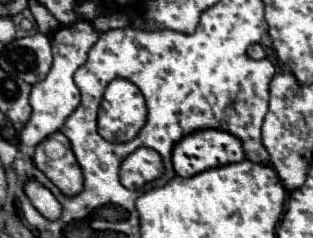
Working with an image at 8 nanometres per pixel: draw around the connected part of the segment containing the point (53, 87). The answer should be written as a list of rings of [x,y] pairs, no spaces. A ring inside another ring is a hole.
[[[82,18],[76,20],[74,24],[60,26],[60,30],[56,30],[50,36],[54,64],[52,64],[48,76],[44,80],[40,80],[40,94],[38,94],[38,90],[32,92],[32,116],[30,116],[28,124],[22,126],[18,132],[20,144],[36,146],[44,138],[48,138],[50,134],[60,130],[64,120],[76,110],[76,106],[80,104],[80,90],[76,88],[72,74],[76,72],[76,68],[80,68],[86,62],[88,50],[96,44],[96,40],[98,40],[98,30],[92,26],[90,20],[82,20]]]

